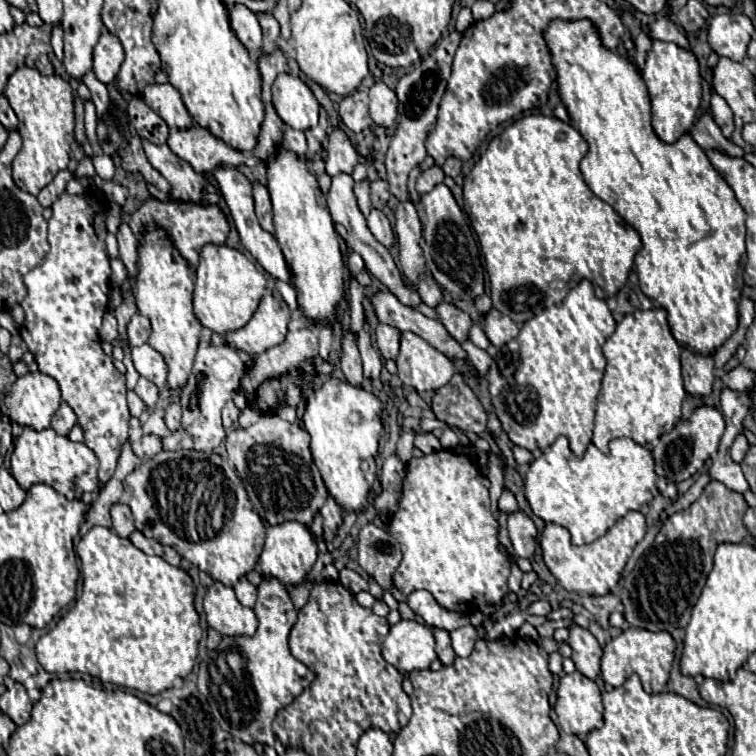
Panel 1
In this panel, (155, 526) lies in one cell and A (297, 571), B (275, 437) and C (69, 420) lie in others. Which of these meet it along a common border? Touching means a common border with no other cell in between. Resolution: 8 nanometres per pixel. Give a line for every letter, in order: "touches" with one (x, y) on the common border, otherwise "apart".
A: touches (263, 542)
B: touches (244, 487)
C: apart

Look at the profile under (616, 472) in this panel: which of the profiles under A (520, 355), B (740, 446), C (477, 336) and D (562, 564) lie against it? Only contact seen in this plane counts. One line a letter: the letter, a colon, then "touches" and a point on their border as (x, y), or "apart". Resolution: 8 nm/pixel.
A: touches (569, 446)
B: apart
C: apart
D: touches (593, 540)

